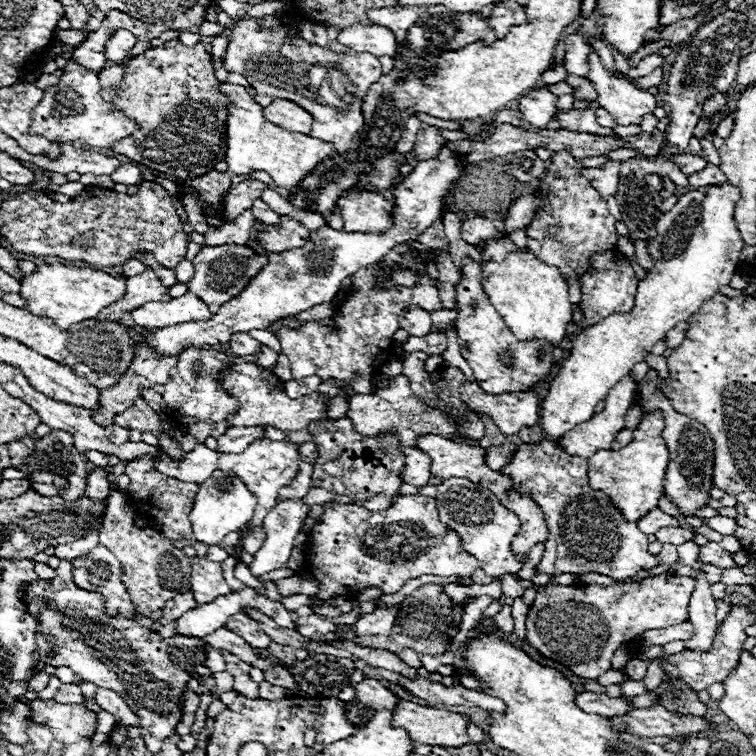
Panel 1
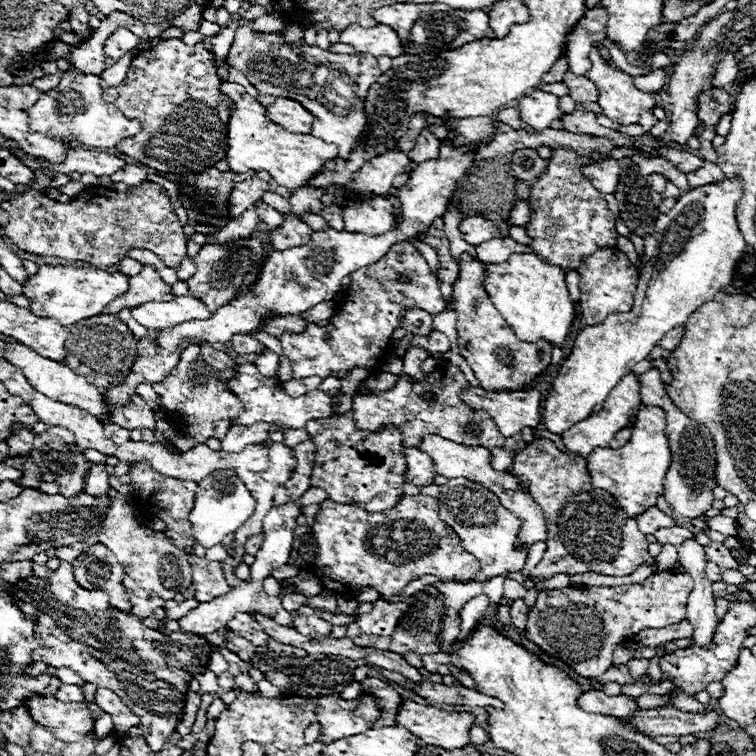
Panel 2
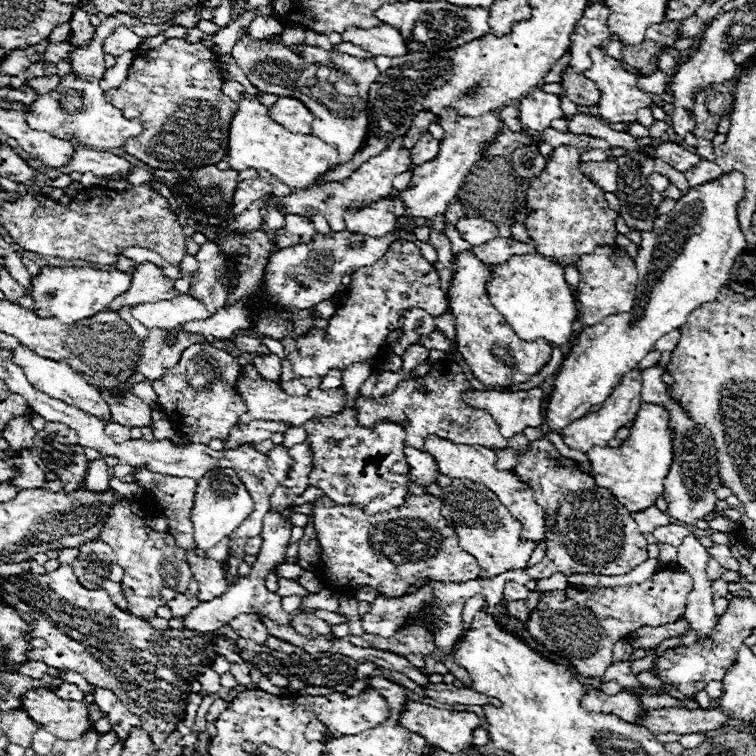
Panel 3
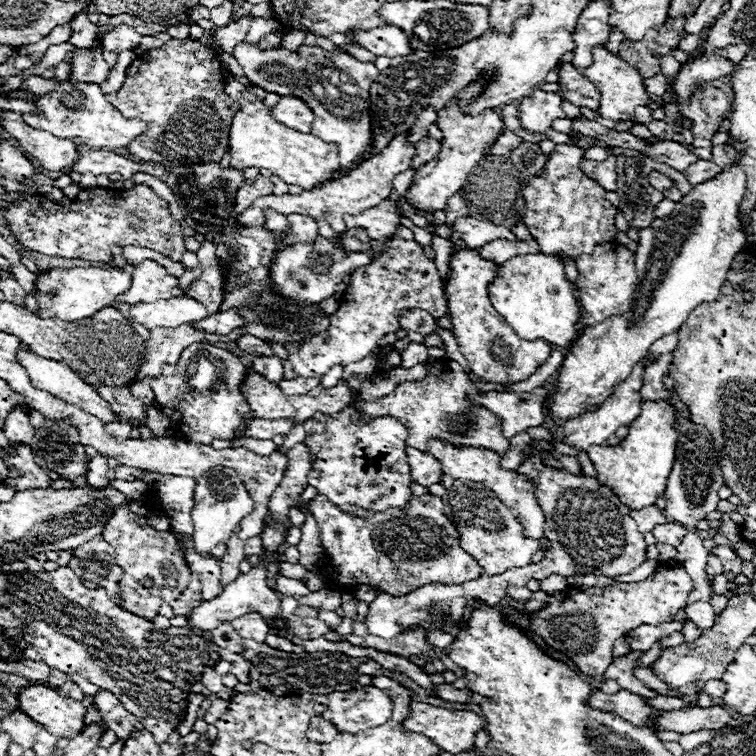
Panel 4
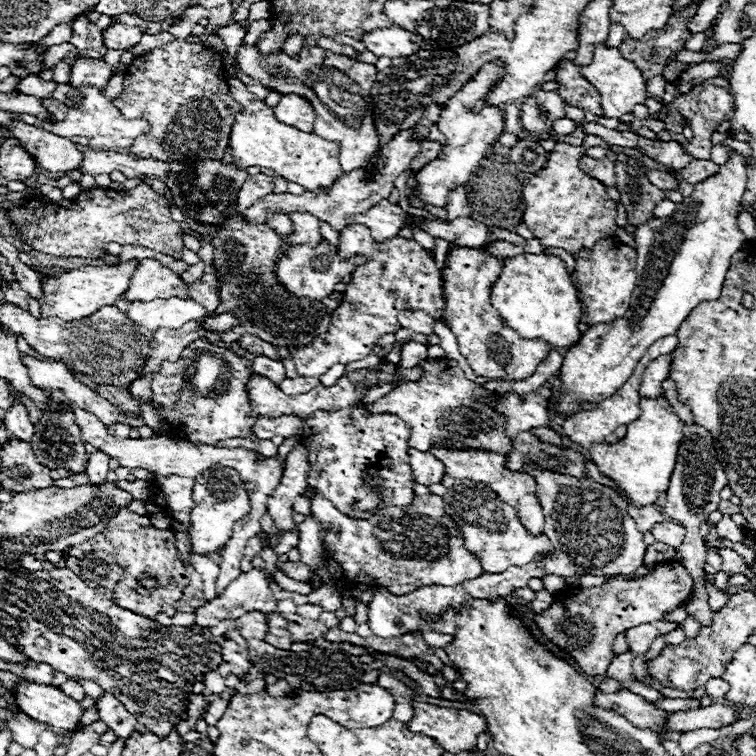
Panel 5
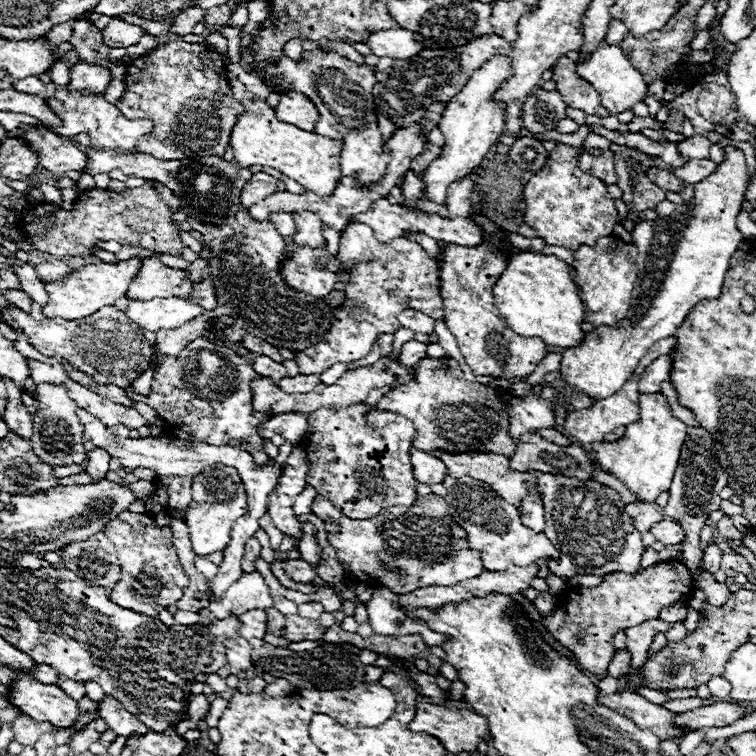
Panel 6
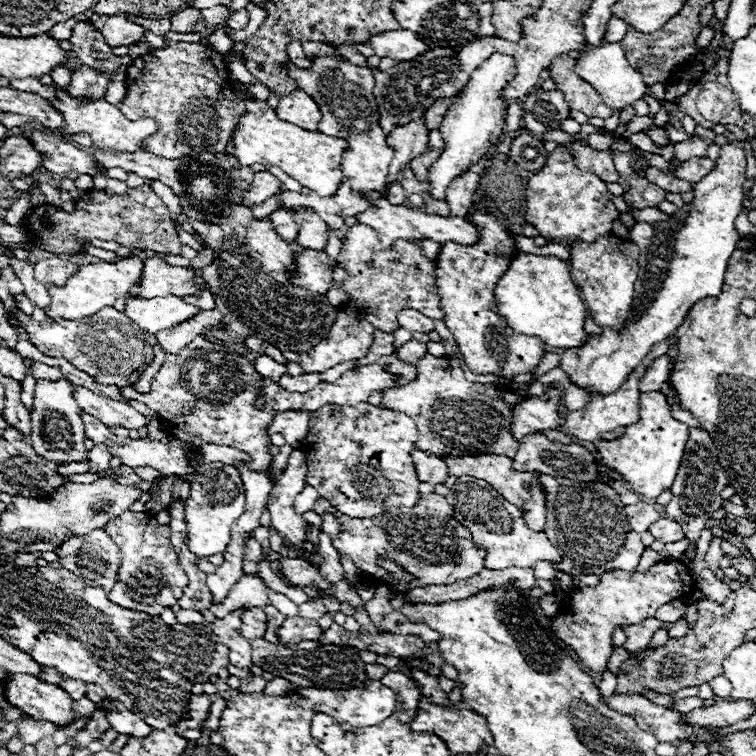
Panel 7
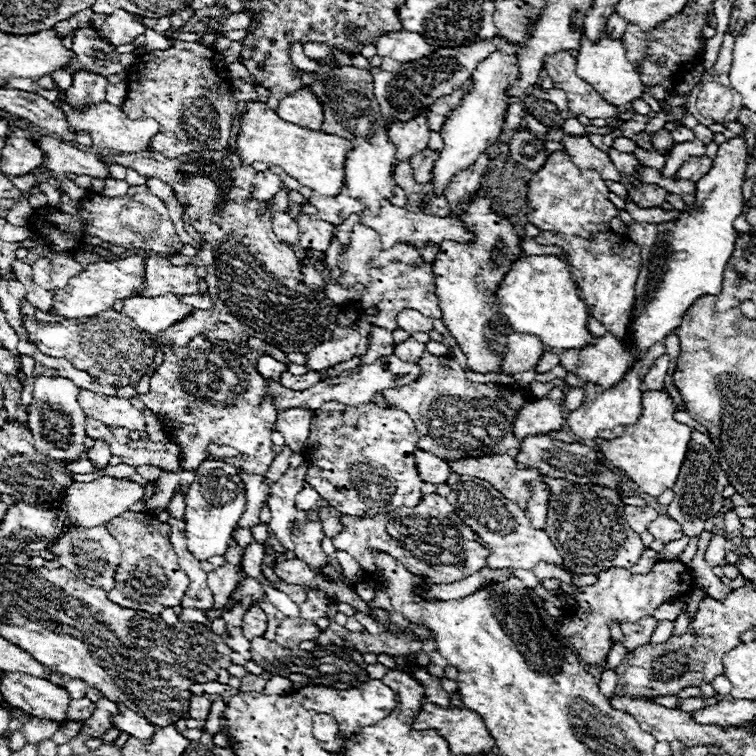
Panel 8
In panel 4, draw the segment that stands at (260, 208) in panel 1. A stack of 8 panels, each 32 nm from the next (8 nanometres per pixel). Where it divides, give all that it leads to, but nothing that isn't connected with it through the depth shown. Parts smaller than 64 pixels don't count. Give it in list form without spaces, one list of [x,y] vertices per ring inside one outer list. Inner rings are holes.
[[[272,208],[264,210],[264,218],[266,218],[266,228],[272,232],[286,232],[288,230],[288,222],[284,214],[272,212]]]

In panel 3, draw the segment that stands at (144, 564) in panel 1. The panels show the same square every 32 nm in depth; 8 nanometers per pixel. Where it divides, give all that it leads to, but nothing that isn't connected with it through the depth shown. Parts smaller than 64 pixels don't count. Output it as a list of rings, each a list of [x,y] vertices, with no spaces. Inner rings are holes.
[[[122,498],[112,506],[112,512],[98,538],[116,550],[118,564],[124,568],[122,588],[132,614],[140,618],[154,618],[158,606],[164,606],[168,600],[174,600],[176,594],[186,592],[192,580],[190,566],[186,562],[186,550],[178,548],[172,536],[166,532],[154,532],[144,524],[142,518],[132,514],[130,500]]]

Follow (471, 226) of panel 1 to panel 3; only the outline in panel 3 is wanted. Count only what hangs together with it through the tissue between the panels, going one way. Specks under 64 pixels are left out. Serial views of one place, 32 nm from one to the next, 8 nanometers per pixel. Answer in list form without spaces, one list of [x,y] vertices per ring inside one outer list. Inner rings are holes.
[[[460,218],[456,228],[460,230],[462,238],[472,246],[480,246],[492,238],[508,238],[510,236],[510,228],[506,224],[498,226],[484,218]]]

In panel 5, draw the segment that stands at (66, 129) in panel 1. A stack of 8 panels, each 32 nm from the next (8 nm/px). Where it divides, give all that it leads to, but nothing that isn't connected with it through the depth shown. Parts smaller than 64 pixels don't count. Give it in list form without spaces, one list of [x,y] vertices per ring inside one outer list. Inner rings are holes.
[[[58,84],[56,90],[52,92],[52,96],[48,98],[48,110],[52,120],[40,120],[36,116],[28,114],[18,114],[18,118],[30,126],[36,128],[46,128],[48,132],[56,134],[56,136],[64,136],[64,138],[74,138],[74,136],[84,136],[88,138],[88,146],[96,148],[96,150],[110,150],[110,148],[130,148],[132,142],[140,136],[146,134],[150,130],[150,124],[146,120],[128,120],[120,114],[118,108],[114,108],[108,98],[92,86],[80,86],[80,88],[72,88],[70,84]]]

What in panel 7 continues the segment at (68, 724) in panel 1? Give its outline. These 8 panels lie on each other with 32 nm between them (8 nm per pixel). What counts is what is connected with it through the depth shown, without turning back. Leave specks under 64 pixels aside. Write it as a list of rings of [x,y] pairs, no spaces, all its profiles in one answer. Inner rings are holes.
[[[12,674],[6,682],[6,698],[34,720],[48,720],[60,728],[74,722],[72,698],[60,686],[46,684],[36,676]]]

